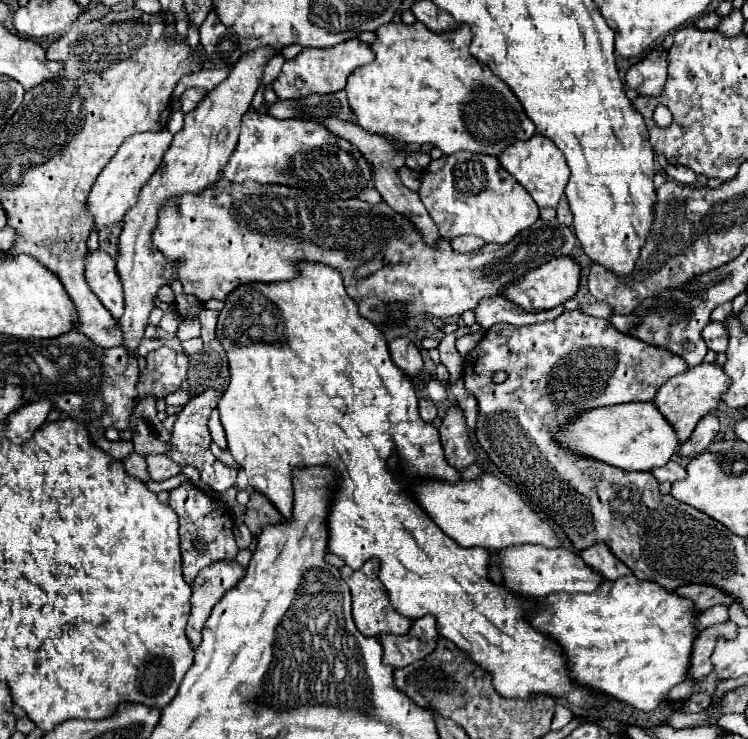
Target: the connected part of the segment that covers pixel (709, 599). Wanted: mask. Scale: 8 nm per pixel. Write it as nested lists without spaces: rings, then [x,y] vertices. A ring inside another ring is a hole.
[[[686,584],[686,586],[678,588],[676,594],[692,600],[696,612],[704,612],[706,608],[716,606],[716,604],[726,604],[726,606],[732,604],[730,596],[718,592],[718,588],[708,588],[706,584]]]

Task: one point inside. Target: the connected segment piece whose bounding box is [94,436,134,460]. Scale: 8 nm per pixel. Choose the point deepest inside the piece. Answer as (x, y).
(119, 449)

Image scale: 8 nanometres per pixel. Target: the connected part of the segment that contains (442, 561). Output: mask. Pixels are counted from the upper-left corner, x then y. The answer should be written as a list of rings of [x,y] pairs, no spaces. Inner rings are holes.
[[[298,262],[296,266],[298,274],[288,282],[240,284],[226,296],[224,310],[218,316],[216,338],[222,342],[230,368],[230,384],[218,400],[220,422],[226,432],[228,450],[246,470],[248,484],[268,496],[284,518],[290,518],[294,494],[292,466],[332,466],[340,476],[340,484],[328,516],[328,548],[352,570],[358,570],[368,558],[378,558],[380,582],[386,586],[394,610],[410,620],[432,614],[440,636],[470,652],[476,664],[490,670],[494,686],[504,696],[528,698],[542,692],[566,698],[580,708],[604,706],[600,694],[570,680],[560,646],[530,628],[526,610],[534,602],[518,598],[502,584],[488,580],[490,552],[486,548],[462,548],[446,536],[388,468],[386,460],[392,452],[398,452],[404,478],[460,480],[456,468],[444,458],[438,430],[418,416],[418,398],[410,378],[392,362],[384,334],[358,314],[356,302],[344,290],[340,272],[318,262]]]

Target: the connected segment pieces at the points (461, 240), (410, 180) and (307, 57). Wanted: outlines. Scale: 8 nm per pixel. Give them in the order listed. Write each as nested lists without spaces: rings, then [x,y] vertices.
[[[458,236],[458,238],[452,238],[450,240],[450,246],[454,252],[472,252],[472,250],[478,250],[482,248],[486,242],[482,238],[476,238],[476,236]]]
[[[403,166],[399,172],[399,177],[401,182],[410,190],[418,192],[421,185],[421,176],[420,172],[414,171],[407,166]]]
[[[348,40],[332,48],[304,48],[296,58],[286,60],[280,76],[272,84],[276,96],[280,100],[298,100],[306,98],[310,94],[334,94],[338,90],[344,90],[346,78],[352,70],[358,66],[364,66],[374,60],[374,54],[366,42],[360,40]]]

